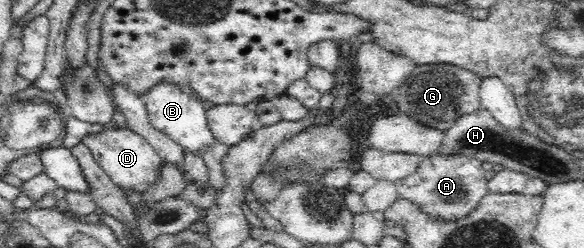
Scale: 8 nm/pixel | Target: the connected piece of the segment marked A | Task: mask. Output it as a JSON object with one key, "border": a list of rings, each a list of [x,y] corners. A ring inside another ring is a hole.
{"border":[[[436,155],[421,160],[417,171],[394,182],[399,197],[417,204],[437,220],[456,220],[466,216],[488,194],[488,181],[482,162],[465,155]]]}

